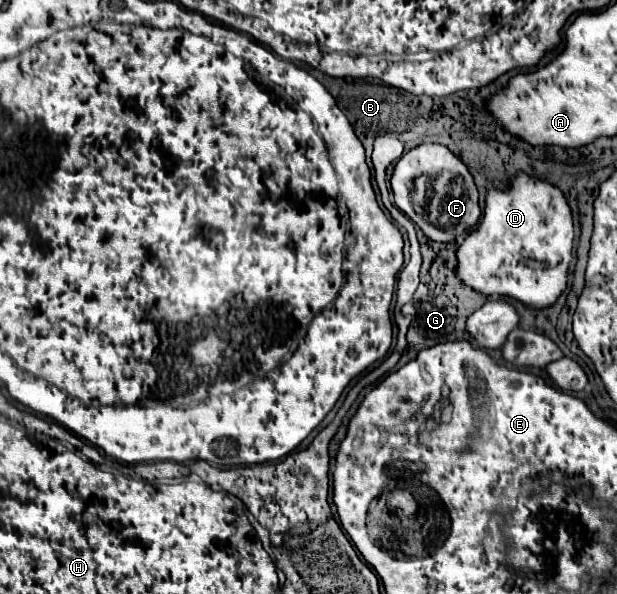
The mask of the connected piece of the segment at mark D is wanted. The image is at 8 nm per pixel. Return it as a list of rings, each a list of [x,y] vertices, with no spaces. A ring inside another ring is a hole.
[[[517,173],[509,181],[507,191],[489,189],[485,195],[483,219],[467,233],[457,247],[457,275],[465,287],[485,295],[487,299],[515,299],[531,309],[551,307],[567,289],[567,275],[573,263],[573,213],[565,193],[545,179]]]

